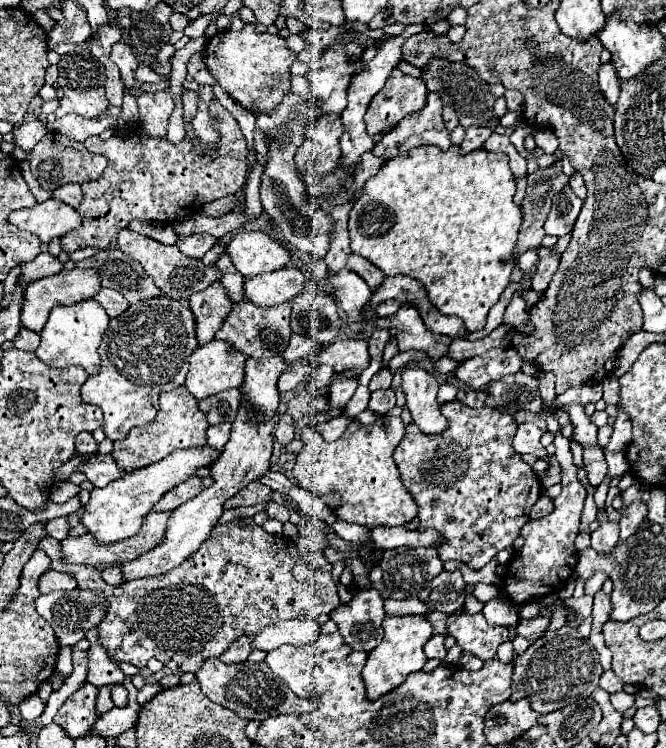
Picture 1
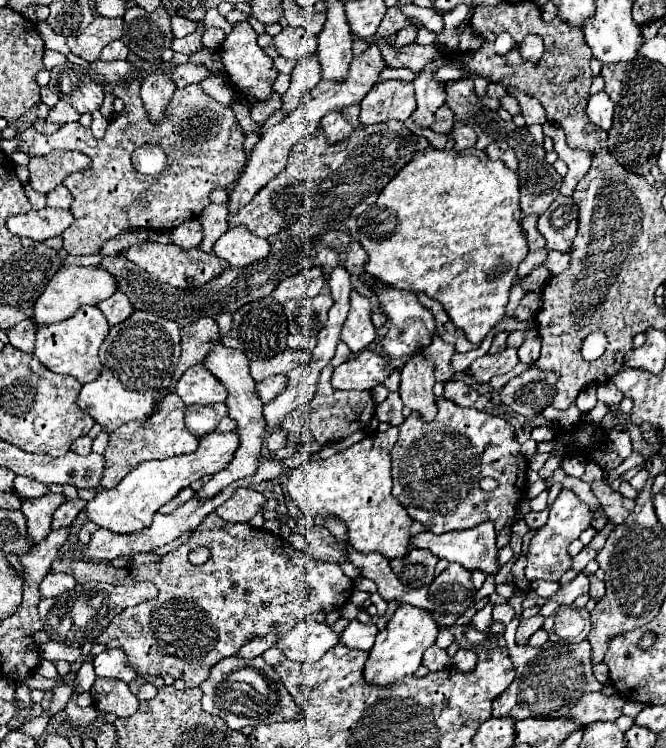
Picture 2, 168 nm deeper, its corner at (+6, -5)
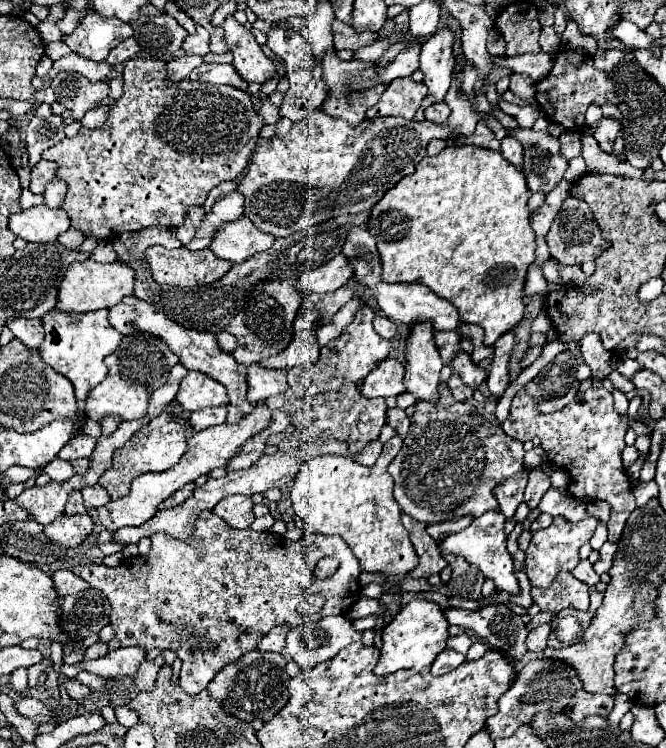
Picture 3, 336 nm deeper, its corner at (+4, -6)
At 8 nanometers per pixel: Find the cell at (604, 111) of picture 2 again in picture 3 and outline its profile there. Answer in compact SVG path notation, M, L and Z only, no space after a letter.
M604 117L604 119L600 121L600 125L598 125L596 133L594 133L594 139L598 141L598 145L600 145L600 149L602 149L604 153L614 155L612 149L614 149L614 139L616 139L616 133L618 133L618 131L620 131L620 123L618 123L618 121L608 119L608 117Z

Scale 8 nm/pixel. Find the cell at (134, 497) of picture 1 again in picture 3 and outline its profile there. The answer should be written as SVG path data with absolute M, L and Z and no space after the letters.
M258 403L258 405L254 405L252 413L244 415L238 423L222 423L222 425L208 427L204 431L192 433L186 441L186 445L188 445L186 453L182 455L182 459L174 467L170 467L168 471L162 471L162 473L138 475L132 481L132 489L130 489L128 497L110 501L108 505L98 509L98 517L104 525L104 529L114 533L114 531L118 531L120 527L126 527L126 525L132 527L132 525L146 523L154 515L154 509L158 509L158 503L162 503L166 497L170 497L182 485L192 483L196 477L208 475L216 467L226 467L226 461L240 449L240 445L246 439L250 439L250 437L258 435L260 431L264 431L266 427L270 427L270 421L272 421L272 411L266 407L266 403Z

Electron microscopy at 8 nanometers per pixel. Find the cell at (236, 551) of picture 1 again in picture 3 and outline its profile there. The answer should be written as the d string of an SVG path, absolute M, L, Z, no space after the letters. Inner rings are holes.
M202 511L194 523L194 533L188 539L176 539L168 533L154 533L152 549L146 555L124 559L118 567L106 565L84 565L72 569L78 577L90 583L90 587L100 589L110 605L110 623L116 627L116 639L122 647L138 645L146 651L152 647L172 649L182 659L182 689L188 695L196 695L208 687L214 675L228 663L240 659L244 653L256 649L258 641L280 623L298 627L302 623L318 621L328 615L344 615L352 607L352 599L360 597L360 565L346 541L338 535L316 535L310 539L304 535L298 541L288 541L274 533L258 533L252 529L236 531L230 529L214 511ZM324 557L336 557L340 567L330 579L316 579L312 575L314 567ZM320 593L326 597L326 605L318 615L302 615L298 603L306 595Z

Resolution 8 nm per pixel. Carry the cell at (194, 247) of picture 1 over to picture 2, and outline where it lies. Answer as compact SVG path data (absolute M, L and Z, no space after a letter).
M192 218L192 220L186 220L180 226L176 226L170 232L170 238L172 238L172 244L176 244L180 250L192 250L192 248L200 246L204 234L202 234L200 222L196 218Z

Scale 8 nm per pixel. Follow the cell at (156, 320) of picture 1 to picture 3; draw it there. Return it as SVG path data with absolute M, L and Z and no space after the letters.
M148 333L126 335L116 349L116 353L106 357L108 377L90 391L86 399L86 415L94 421L100 421L106 415L120 415L122 419L140 419L146 415L150 395L166 381L170 369L178 363L178 357L170 353L168 345L150 337Z

